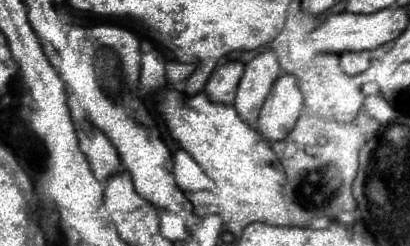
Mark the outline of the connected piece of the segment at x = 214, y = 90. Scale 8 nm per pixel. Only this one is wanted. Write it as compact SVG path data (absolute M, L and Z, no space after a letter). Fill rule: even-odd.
M230 60L212 72L212 76L206 82L204 92L216 102L232 104L236 98L236 88L242 74L244 74L244 62Z

